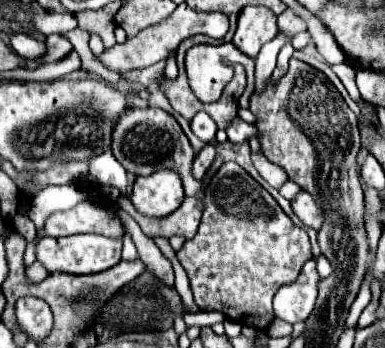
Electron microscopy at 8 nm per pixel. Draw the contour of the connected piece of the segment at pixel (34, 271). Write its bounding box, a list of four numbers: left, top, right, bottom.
[26,260,48,282]

